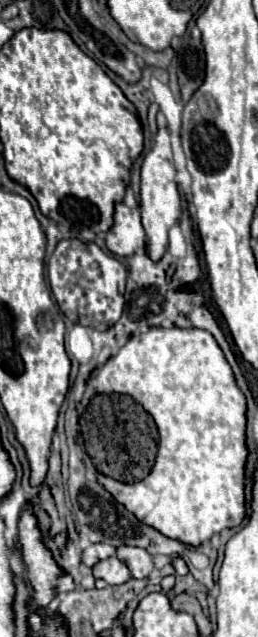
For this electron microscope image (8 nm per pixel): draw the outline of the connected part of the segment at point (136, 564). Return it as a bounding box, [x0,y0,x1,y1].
[116,545,154,579]

